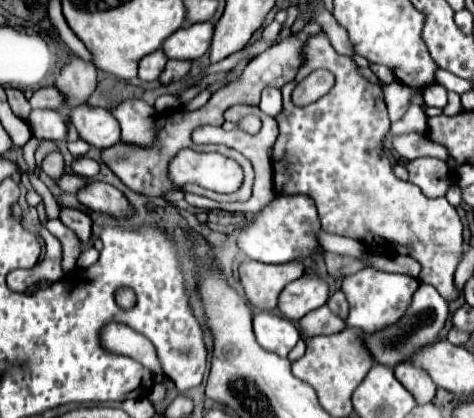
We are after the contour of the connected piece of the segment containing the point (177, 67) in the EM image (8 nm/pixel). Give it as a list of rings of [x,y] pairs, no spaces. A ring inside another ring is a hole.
[[[170,59],[168,65],[166,65],[166,69],[164,69],[164,73],[160,75],[160,81],[162,81],[164,85],[170,85],[170,83],[174,83],[174,81],[184,79],[184,77],[190,73],[190,69],[192,69],[192,63],[190,63],[190,61]]]

